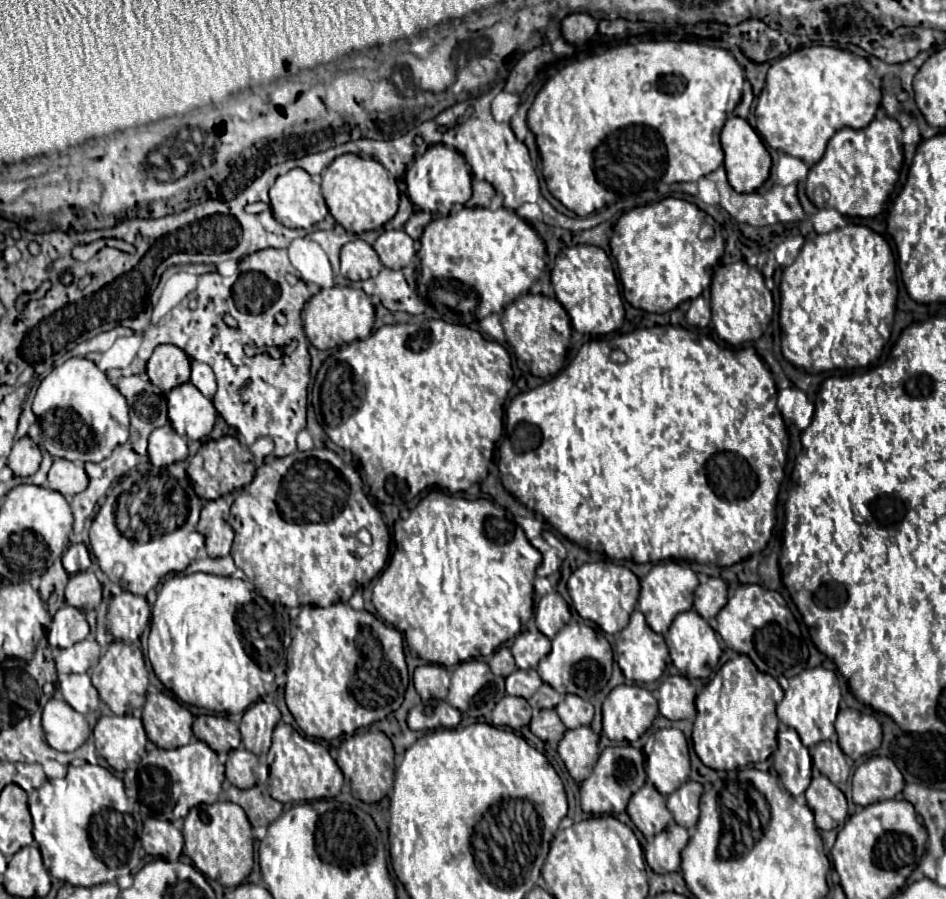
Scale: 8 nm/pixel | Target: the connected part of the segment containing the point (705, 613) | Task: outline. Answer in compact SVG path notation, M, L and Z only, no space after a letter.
M710 577L706 583L700 583L694 591L694 609L704 617L712 619L728 603L728 587L720 577Z

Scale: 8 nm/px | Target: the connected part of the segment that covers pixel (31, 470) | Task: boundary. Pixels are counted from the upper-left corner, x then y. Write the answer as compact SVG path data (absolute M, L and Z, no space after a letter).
M22 437L14 443L10 455L8 455L8 467L18 477L30 477L38 471L42 461L38 445L30 437Z

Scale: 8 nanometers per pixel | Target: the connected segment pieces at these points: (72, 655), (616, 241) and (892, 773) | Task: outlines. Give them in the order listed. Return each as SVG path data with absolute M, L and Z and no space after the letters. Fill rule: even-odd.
M90 637L68 649L60 649L56 655L58 673L86 673L88 667L94 667L100 657L100 645Z
M674 197L622 213L610 239L610 251L620 269L624 299L632 307L650 313L666 313L676 309L682 301L698 297L710 286L713 271L720 263L724 249L720 225L694 203ZM704 223L710 223L716 229L716 235L702 241L698 239L698 231Z
M871 756L852 775L852 801L870 805L882 799L894 799L904 789L904 777L892 759Z

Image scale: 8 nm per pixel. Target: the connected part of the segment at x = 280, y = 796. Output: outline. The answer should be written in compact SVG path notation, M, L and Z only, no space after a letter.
M278 723L272 735L272 743L280 743L276 751L276 759L270 765L268 787L270 795L280 803L294 801L314 801L314 799L332 799L340 793L344 777L336 761L330 757L328 749L316 741L302 737L294 727L286 723Z

